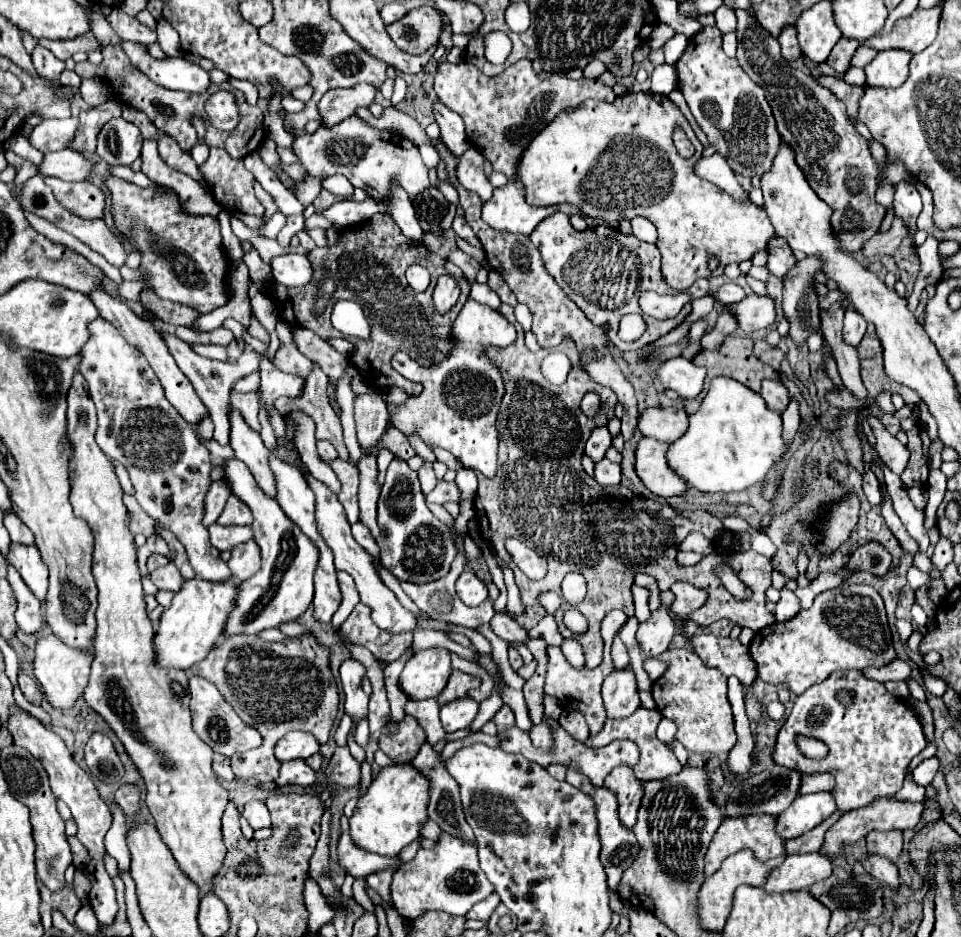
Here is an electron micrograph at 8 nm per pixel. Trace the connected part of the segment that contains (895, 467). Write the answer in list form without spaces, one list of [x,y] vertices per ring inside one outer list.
[[[869,414],[867,416],[867,422],[869,422],[869,428],[875,436],[875,450],[879,452],[879,456],[883,458],[883,462],[895,472],[895,474],[901,474],[907,466],[907,460],[909,460],[909,450],[895,438],[887,432],[887,428],[883,426],[883,422]]]

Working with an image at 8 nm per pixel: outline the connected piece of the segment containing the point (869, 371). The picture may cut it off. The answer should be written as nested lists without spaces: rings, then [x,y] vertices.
[[[869,324],[861,344],[857,346],[857,350],[859,350],[859,360],[861,360],[861,378],[863,378],[865,388],[869,390],[871,402],[873,402],[873,398],[879,390],[889,390],[889,392],[901,394],[905,404],[919,404],[921,402],[921,398],[913,390],[905,388],[903,384],[897,384],[895,380],[889,380],[885,376],[883,356],[881,356],[881,342],[877,340],[873,324]]]

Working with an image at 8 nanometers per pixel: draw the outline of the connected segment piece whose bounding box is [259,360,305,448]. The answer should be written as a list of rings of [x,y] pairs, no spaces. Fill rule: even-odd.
[[[261,360],[261,398],[259,398],[259,422],[261,422],[261,438],[265,442],[267,448],[273,448],[275,444],[275,434],[269,422],[269,407],[273,406],[273,402],[279,396],[291,396],[291,398],[301,398],[305,394],[305,382],[297,376],[285,374],[277,368],[273,368],[273,364],[269,360]]]

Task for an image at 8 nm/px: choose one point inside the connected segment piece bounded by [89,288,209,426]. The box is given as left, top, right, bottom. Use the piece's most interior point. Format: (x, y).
(181, 394)

